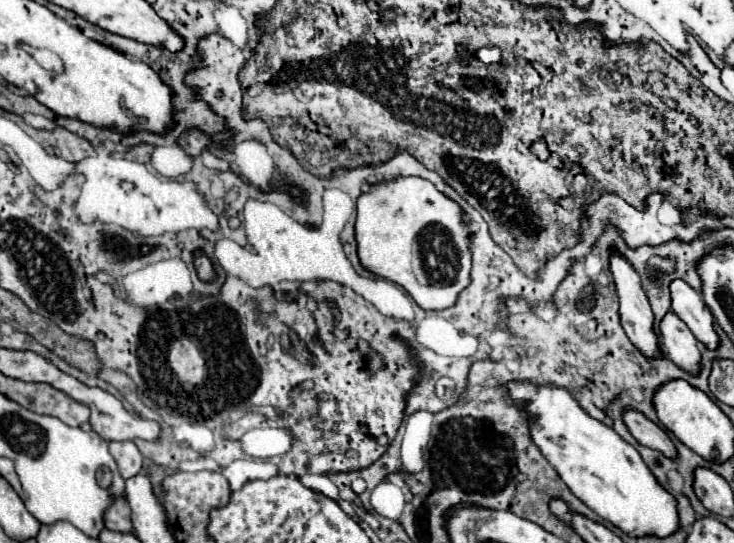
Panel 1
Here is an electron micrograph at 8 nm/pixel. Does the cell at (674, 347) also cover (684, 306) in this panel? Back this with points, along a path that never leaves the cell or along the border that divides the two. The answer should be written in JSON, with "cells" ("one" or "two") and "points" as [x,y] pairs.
{"cells":"two","points":[[672,311],[691,329],[703,349]]}

